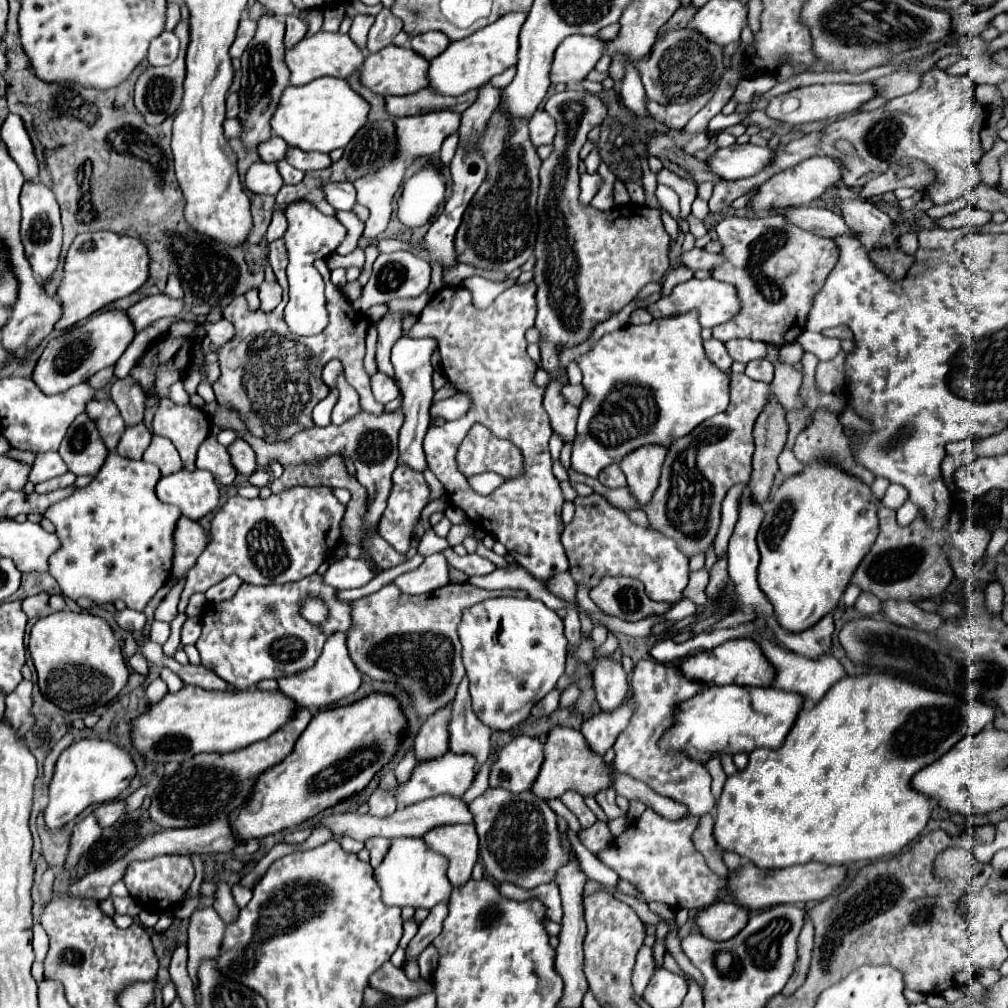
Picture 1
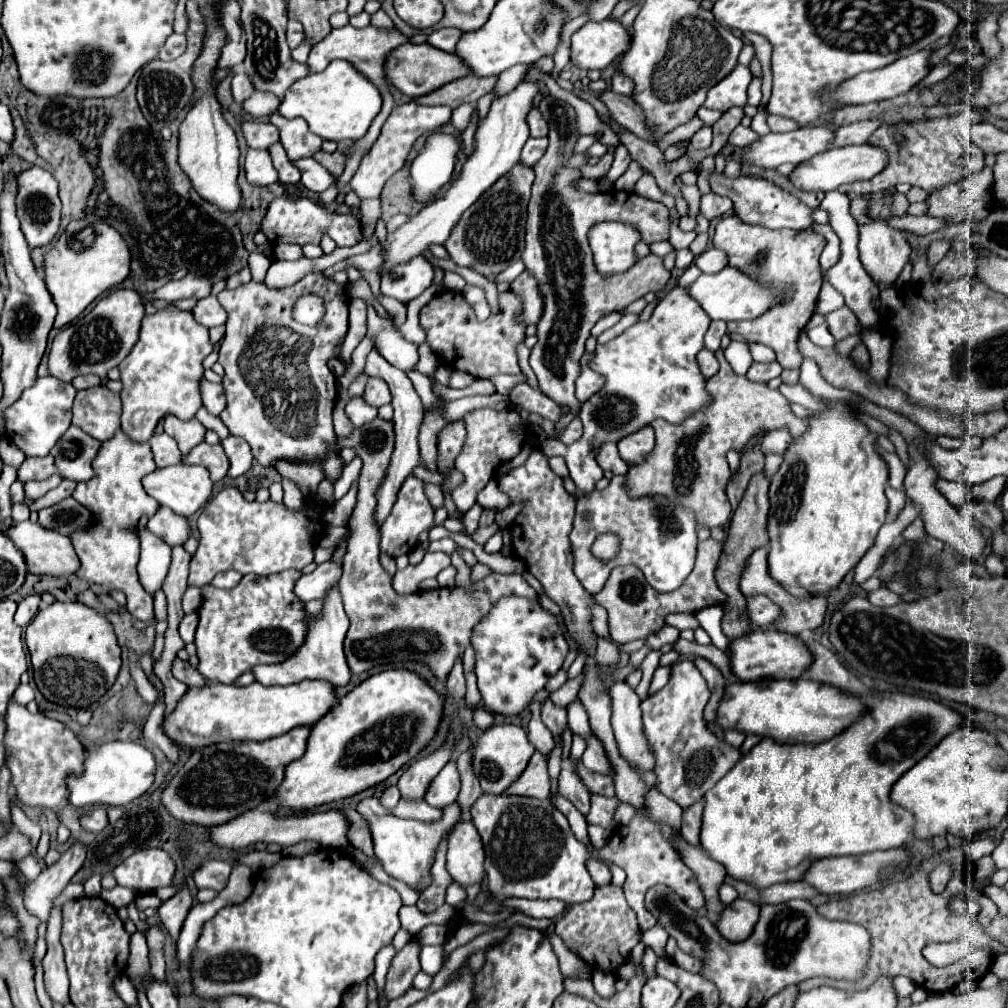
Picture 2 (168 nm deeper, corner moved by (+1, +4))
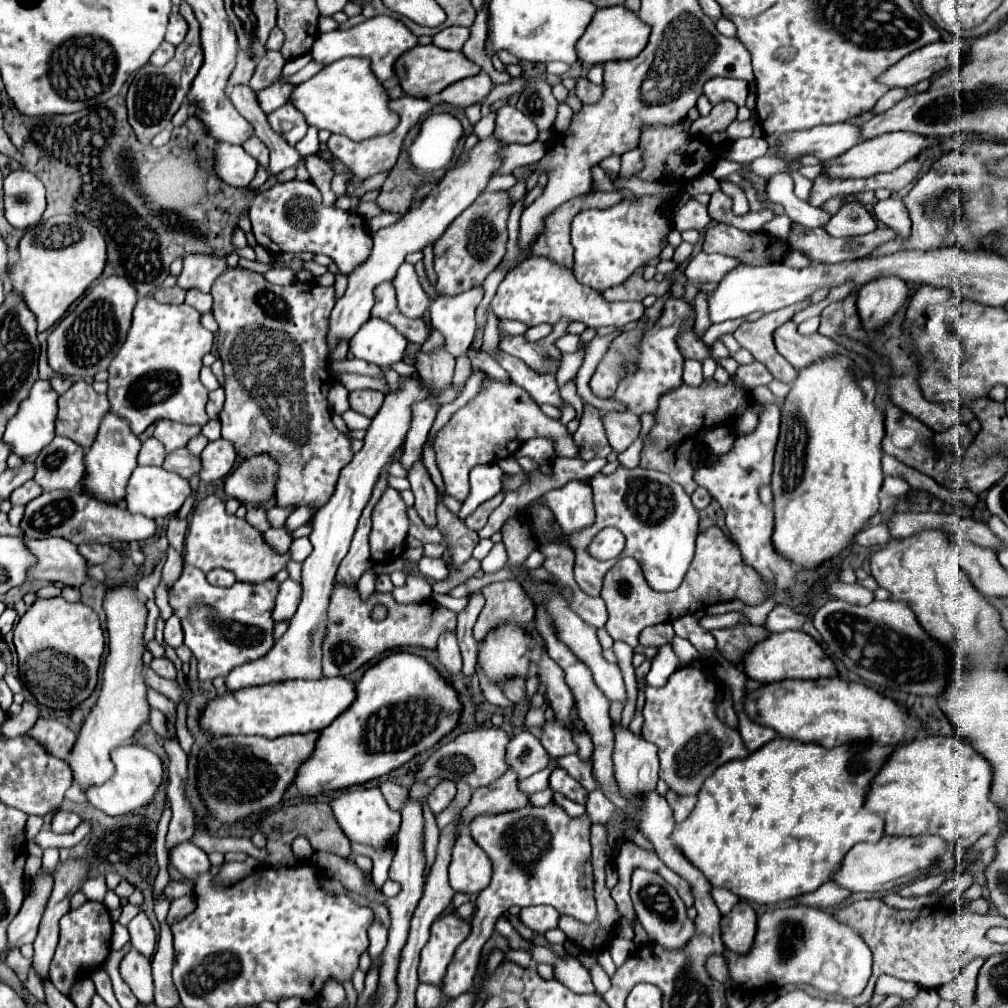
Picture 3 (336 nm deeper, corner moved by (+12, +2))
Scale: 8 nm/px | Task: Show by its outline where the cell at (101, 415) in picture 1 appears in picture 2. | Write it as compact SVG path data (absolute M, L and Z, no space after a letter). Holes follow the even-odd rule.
M106 386L80 390L74 400L72 424L80 426L92 438L106 442L120 428L122 402L120 396Z

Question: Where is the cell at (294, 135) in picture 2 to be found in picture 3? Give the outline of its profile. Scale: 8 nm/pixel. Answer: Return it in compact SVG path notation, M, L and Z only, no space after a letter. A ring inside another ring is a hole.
M285 104L277 110L273 110L269 116L269 124L273 126L273 130L277 130L283 138L287 138L287 142L293 146L297 140L301 140L307 132L307 120L305 116L291 104Z

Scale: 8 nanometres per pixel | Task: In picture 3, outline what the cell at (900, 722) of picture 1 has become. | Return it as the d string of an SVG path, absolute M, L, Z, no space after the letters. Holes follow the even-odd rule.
M777 736L773 742L761 746L759 750L755 750L753 754L749 754L745 760L731 760L723 766L719 766L701 786L699 796L697 796L697 804L693 808L693 812L679 824L675 824L673 832L671 832L671 842L681 850L681 854L685 854L685 858L699 868L705 878L709 880L709 884L713 888L727 888L731 890L735 896L745 898L749 902L757 902L757 904L777 904L783 900L791 900L803 894L809 894L813 890L817 890L821 884L829 882L833 878L833 874L837 872L837 868L843 862L843 856L859 842L879 842L883 838L883 822L877 814L859 814L865 802L865 794L867 788L873 780L873 776L877 774L877 770L881 768L881 764L885 764L887 756L891 754L891 750L895 750L895 746L879 746L873 742L853 742L847 746L837 746L833 750L827 750L823 746L816 743L802 743L797 740L787 740Z

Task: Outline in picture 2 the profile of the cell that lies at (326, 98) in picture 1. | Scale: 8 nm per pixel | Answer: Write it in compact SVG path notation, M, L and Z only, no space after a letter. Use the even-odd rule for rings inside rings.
M334 60L324 72L308 74L296 80L288 88L278 114L284 118L304 118L312 134L322 140L340 142L362 138L374 116L380 112L380 106L382 96L378 88L370 80L364 80L364 76L360 76L346 60Z

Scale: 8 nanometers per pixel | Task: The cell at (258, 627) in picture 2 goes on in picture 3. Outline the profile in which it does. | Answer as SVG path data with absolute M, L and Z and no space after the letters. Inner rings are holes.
M183 566L179 580L169 588L169 606L173 614L181 618L185 644L197 658L199 680L213 680L227 676L235 666L265 656L273 640L273 606L279 584L275 580L263 584L235 582L231 588L211 586L201 570L195 566Z

